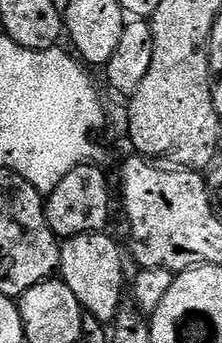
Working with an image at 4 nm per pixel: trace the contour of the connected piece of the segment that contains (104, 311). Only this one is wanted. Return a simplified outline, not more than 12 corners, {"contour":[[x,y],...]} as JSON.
{"contour":[[107,231],[67,237],[59,275],[96,320],[122,311],[124,256]]}

